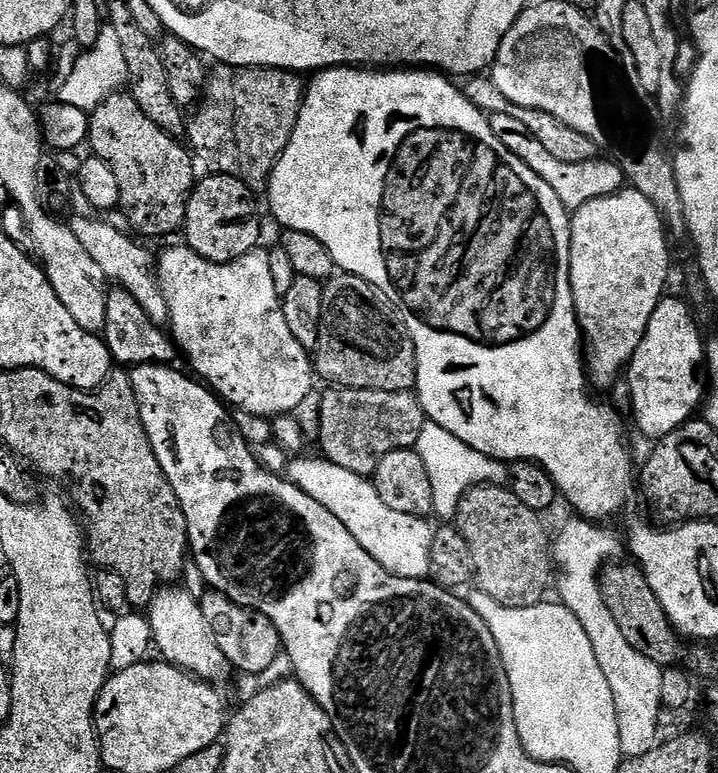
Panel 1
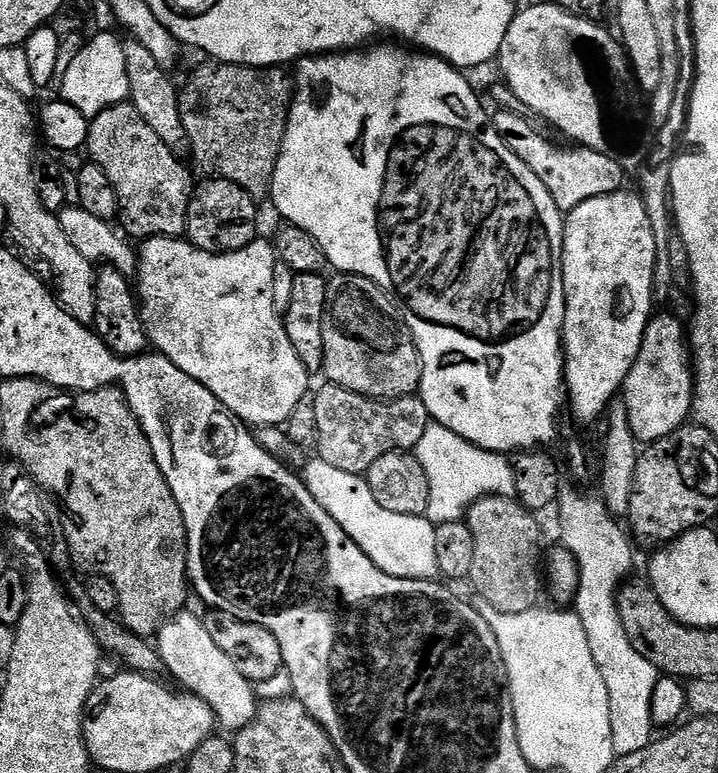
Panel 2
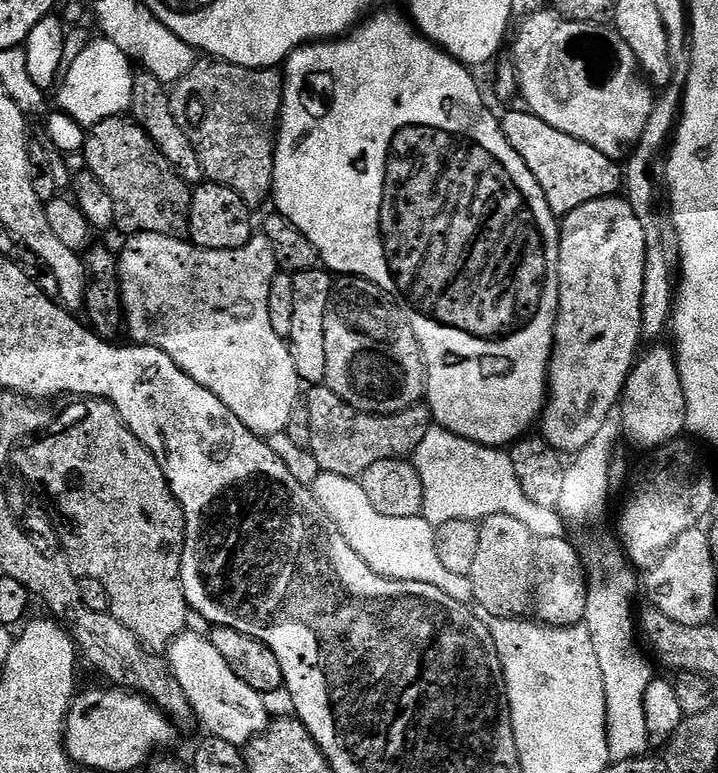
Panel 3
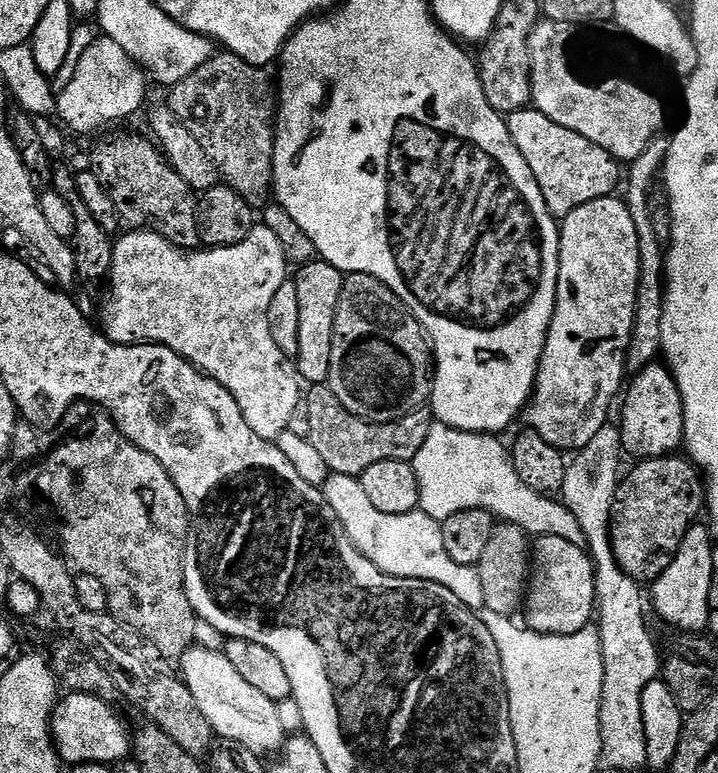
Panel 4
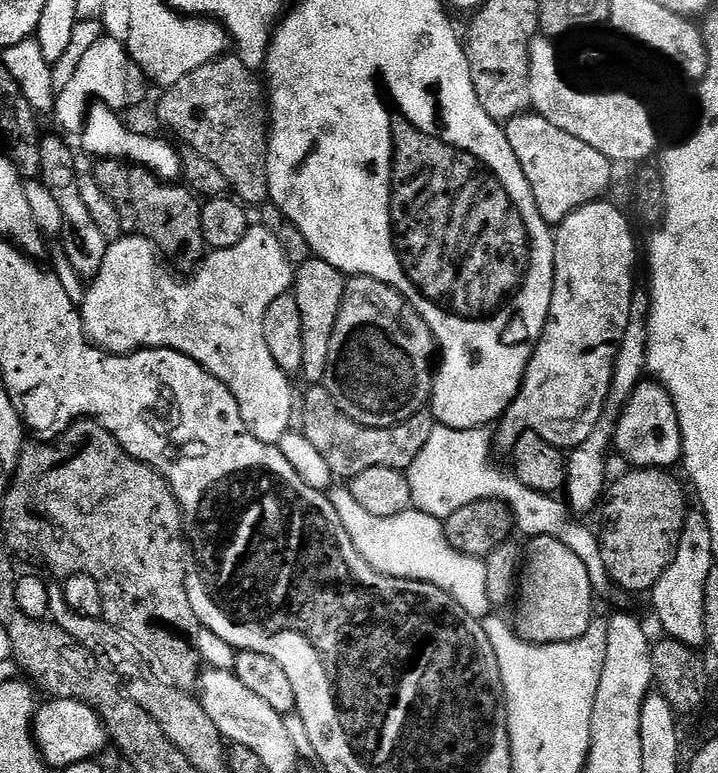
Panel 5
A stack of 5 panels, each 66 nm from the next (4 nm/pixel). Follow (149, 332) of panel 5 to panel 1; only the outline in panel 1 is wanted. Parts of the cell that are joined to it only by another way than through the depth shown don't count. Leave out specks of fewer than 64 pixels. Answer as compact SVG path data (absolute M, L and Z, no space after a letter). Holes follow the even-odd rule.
M187 246L181 248L168 248L155 261L156 280L160 283L162 294L166 298L166 306L168 307L168 324L170 325L170 336L174 341L177 349L192 363L191 371L225 405L231 406L233 409L249 412L255 416L265 418L275 418L278 416L287 416L295 413L295 408L300 408L304 404L304 399L312 392L312 380L314 381L314 360L310 355L309 349L301 346L294 338L294 334L290 334L290 326L286 326L286 314L282 314L282 306L280 305L282 297L278 294L278 290L274 290L274 278L270 274L270 258L267 251L257 250L246 254L242 258L238 258L234 262L226 262L225 264L215 264L209 260L203 260L198 253Z

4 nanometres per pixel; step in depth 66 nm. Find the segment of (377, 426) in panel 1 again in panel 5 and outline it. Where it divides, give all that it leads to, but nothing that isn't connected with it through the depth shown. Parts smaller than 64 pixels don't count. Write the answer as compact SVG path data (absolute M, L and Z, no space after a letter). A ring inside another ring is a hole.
M312 386L304 396L304 425L302 431L310 443L326 458L333 477L341 481L351 481L353 476L362 474L362 470L371 470L374 466L388 466L390 470L404 472L418 458L422 446L426 446L434 427L434 417L431 411L425 410L414 414L406 422L389 428L364 428L354 422L330 398L323 386Z

